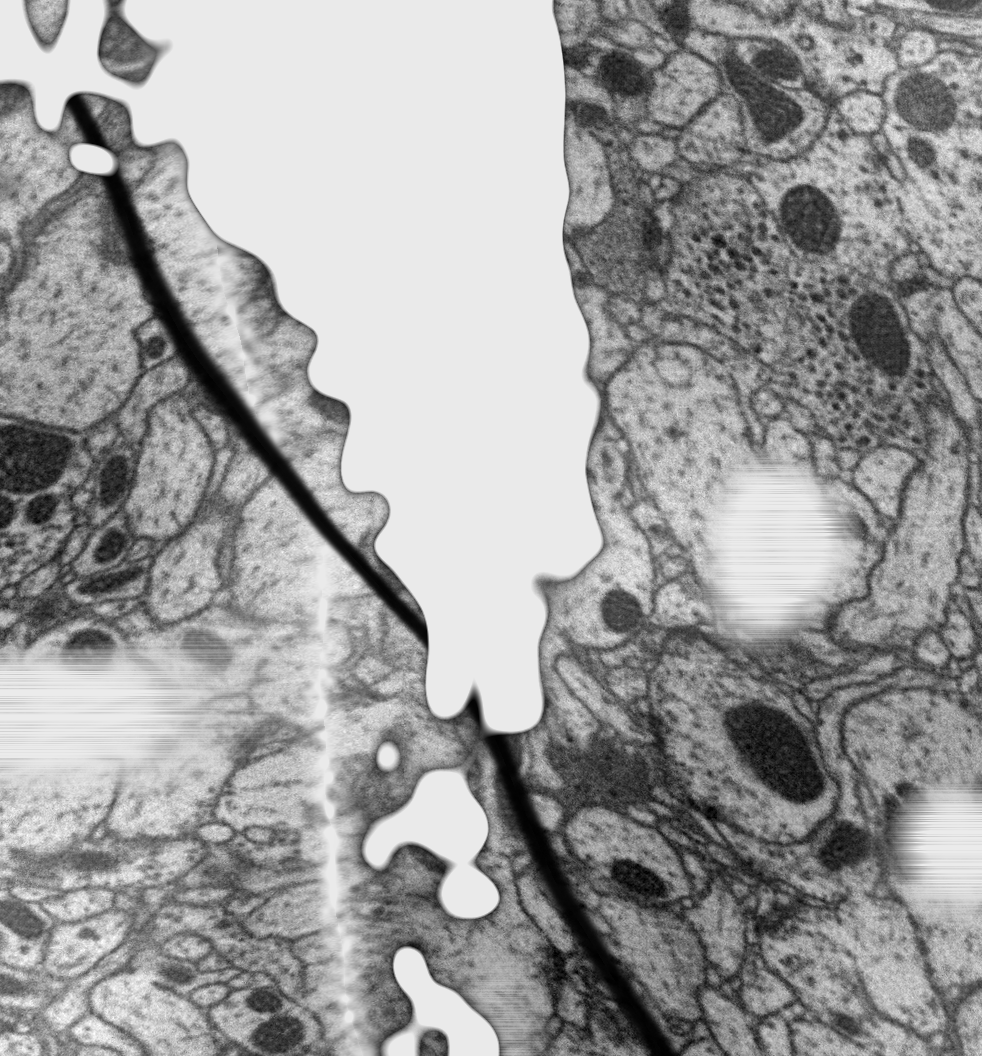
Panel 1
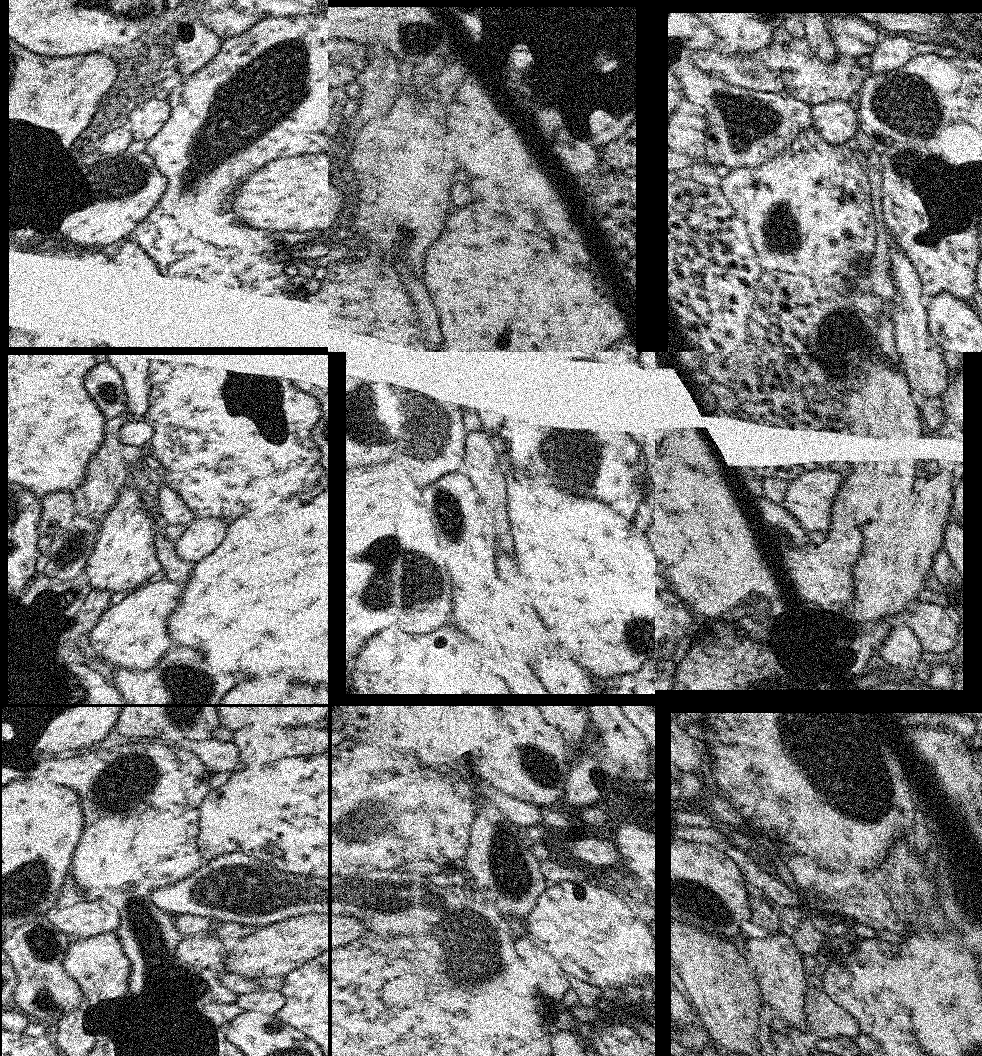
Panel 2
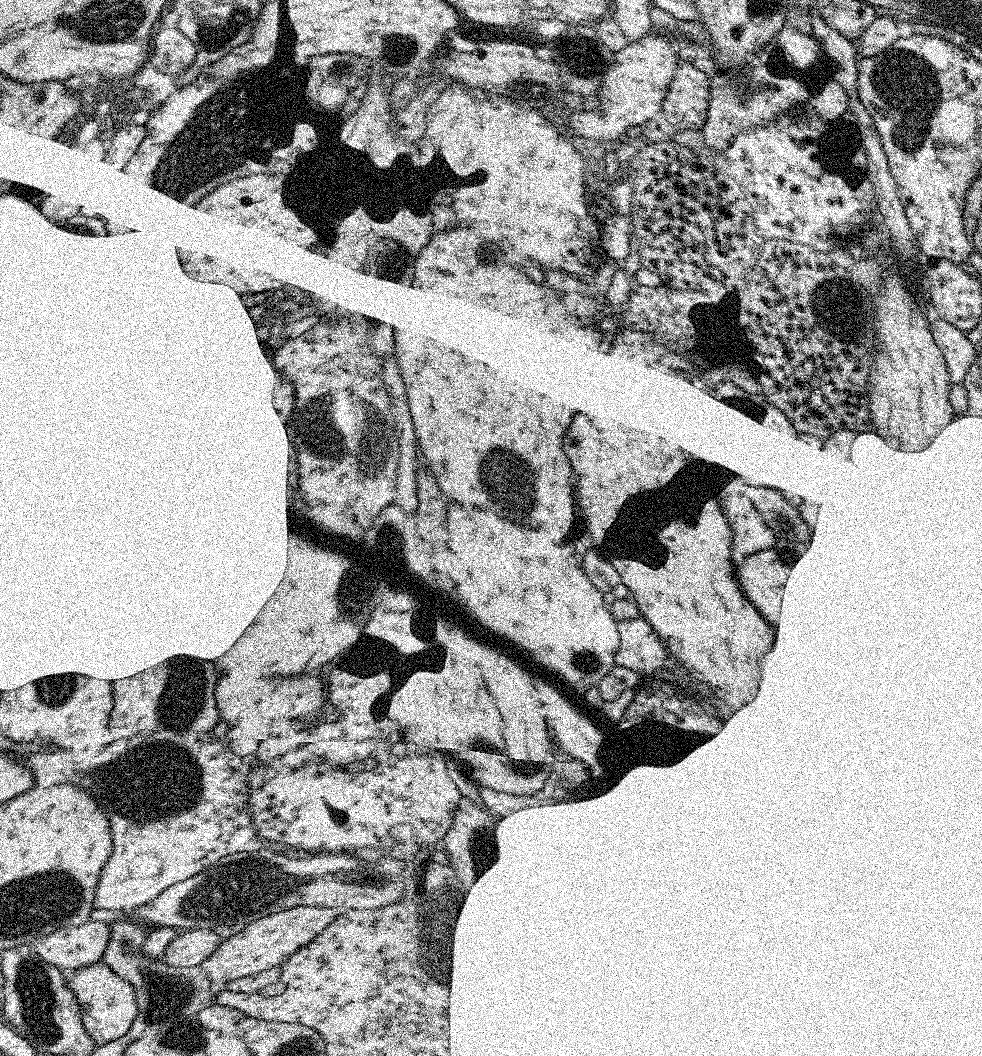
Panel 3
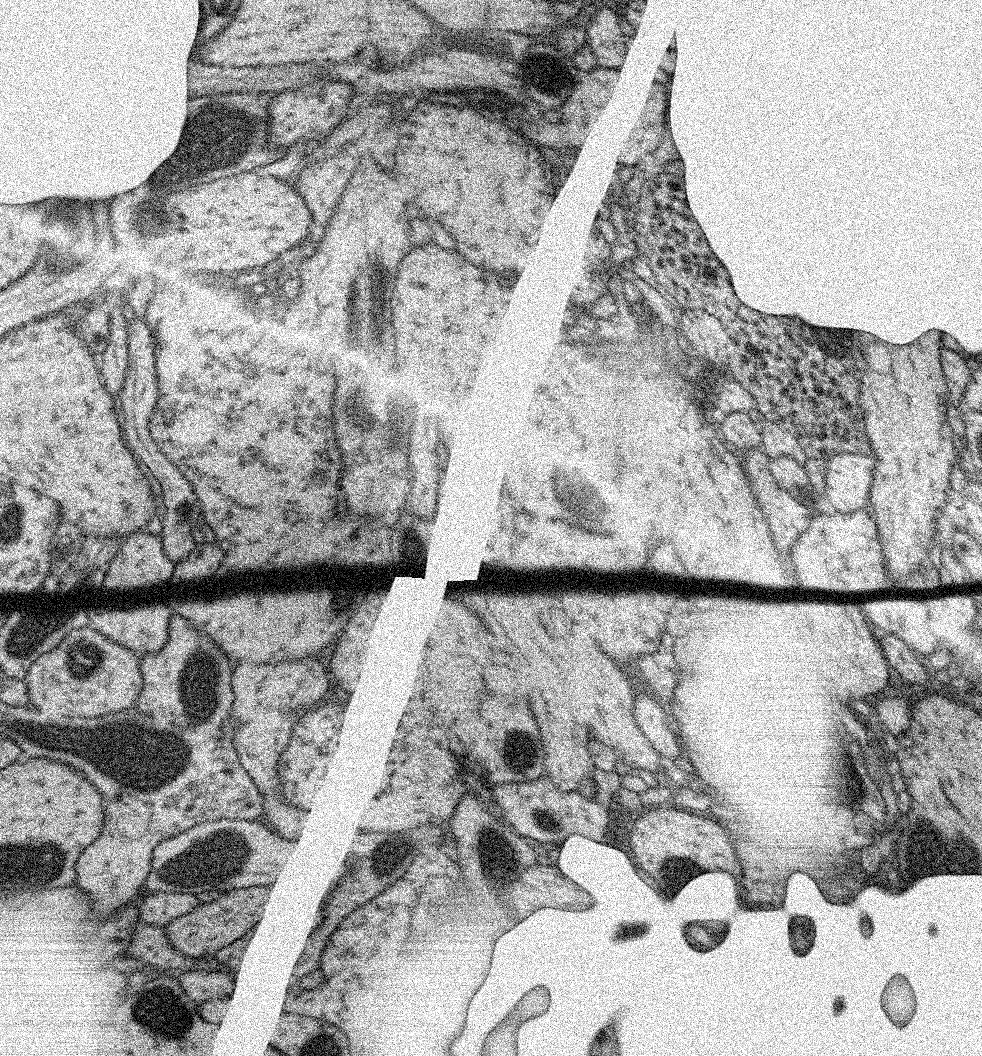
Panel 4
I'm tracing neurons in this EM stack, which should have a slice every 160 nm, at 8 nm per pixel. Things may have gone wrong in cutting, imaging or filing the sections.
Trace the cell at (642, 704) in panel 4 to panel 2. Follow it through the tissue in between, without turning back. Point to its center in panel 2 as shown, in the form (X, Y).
(689, 755)

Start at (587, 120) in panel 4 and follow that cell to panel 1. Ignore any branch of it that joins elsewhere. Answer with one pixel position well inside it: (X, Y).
(688, 84)

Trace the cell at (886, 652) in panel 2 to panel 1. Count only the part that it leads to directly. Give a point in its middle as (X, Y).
(931, 649)

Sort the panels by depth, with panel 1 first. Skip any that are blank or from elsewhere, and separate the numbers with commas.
1, 2, 3, 4

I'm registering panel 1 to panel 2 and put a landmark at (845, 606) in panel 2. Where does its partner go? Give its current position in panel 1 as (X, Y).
(858, 604)

